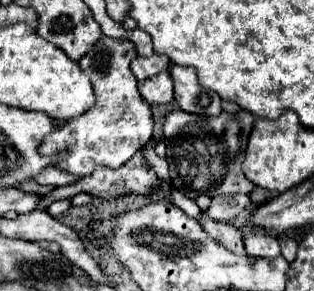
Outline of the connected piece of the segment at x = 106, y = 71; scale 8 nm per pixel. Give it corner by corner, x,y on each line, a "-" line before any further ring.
100,36
96,46
80,60
80,68
90,76
96,94
96,106
48,134
44,144
38,148
40,154
50,156
66,150
68,156
58,162
58,168
84,178
98,166
122,166
148,144
154,120
148,102
142,102
144,98
140,98
138,80
130,70
132,58
136,58
136,46
130,40

